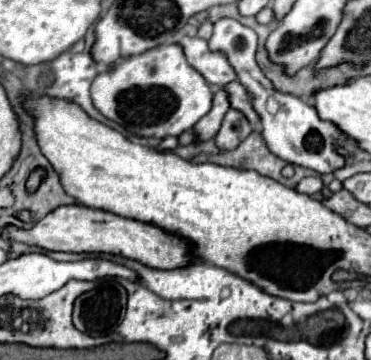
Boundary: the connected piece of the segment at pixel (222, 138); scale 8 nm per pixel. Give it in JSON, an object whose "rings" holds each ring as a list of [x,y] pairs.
{"rings":[[[230,109],[216,135],[216,145],[222,151],[230,151],[230,149],[238,147],[250,133],[252,133],[252,125],[248,123],[248,119],[240,111]]]}

